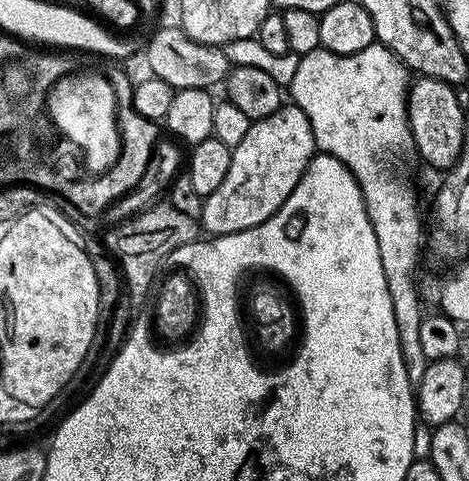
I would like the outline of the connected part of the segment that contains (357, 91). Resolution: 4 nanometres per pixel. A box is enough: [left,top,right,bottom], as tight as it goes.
[287,43,427,383]

